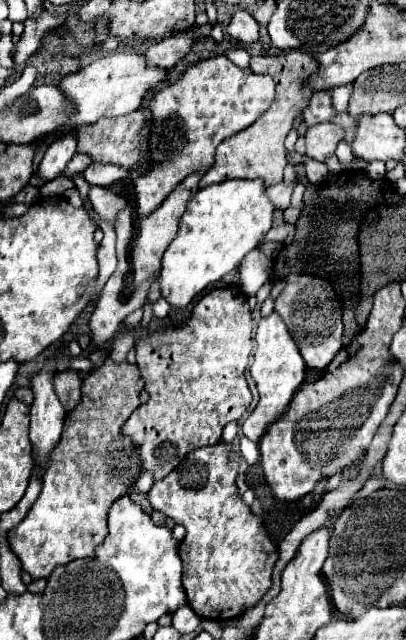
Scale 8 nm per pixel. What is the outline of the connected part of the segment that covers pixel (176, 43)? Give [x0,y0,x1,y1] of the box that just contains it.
[146,32,194,70]

